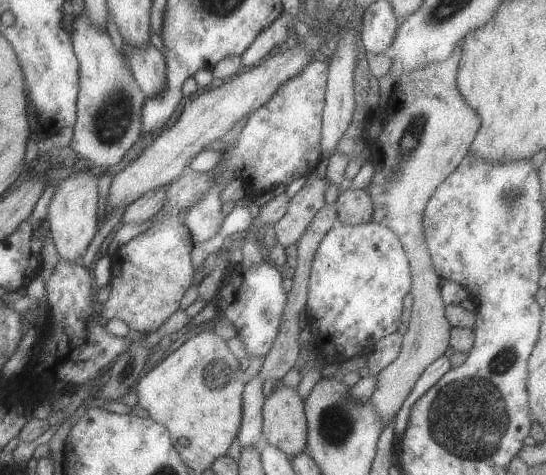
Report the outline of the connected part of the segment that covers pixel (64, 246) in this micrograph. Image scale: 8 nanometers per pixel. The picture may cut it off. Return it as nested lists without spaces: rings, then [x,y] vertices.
[[[97,171],[74,172],[56,185],[47,209],[47,220],[51,227],[59,261],[79,263],[87,252],[91,240],[99,228],[97,224],[97,202],[99,202],[99,175]]]

